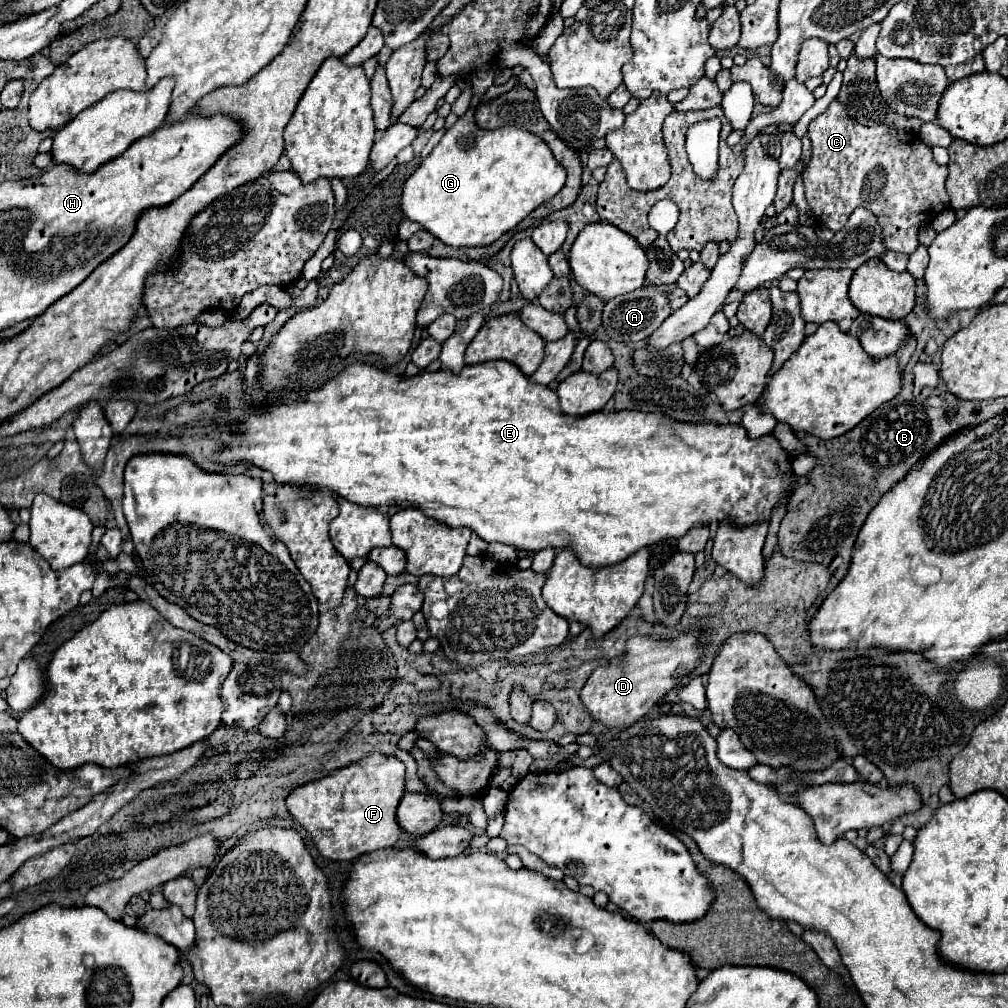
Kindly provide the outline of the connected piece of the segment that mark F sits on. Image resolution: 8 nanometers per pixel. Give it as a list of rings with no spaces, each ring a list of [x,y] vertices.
[[[373,753],[361,763],[297,787],[287,797],[287,809],[309,833],[321,857],[333,861],[353,861],[363,853],[393,847],[399,841],[403,829],[397,823],[397,803],[403,795],[405,765],[397,757]]]

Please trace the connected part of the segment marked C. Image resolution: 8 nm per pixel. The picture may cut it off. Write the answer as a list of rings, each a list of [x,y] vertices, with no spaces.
[[[835,99],[827,107],[827,111],[809,125],[809,139],[813,145],[813,157],[809,169],[803,175],[805,197],[815,213],[815,221],[831,231],[839,231],[857,207],[865,207],[879,217],[887,247],[891,251],[901,251],[911,255],[919,247],[917,229],[923,223],[929,223],[937,213],[945,211],[949,205],[949,197],[945,191],[945,179],[949,171],[947,167],[937,165],[933,161],[931,147],[921,143],[917,133],[909,133],[893,125],[877,125],[877,127],[859,125],[849,115],[847,107]]]

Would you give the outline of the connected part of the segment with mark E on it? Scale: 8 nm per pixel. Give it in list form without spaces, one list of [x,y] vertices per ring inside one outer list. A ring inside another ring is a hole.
[[[485,361],[477,365],[465,365],[461,373],[453,375],[447,369],[439,371],[421,371],[415,377],[399,377],[389,373],[387,369],[377,369],[369,363],[351,363],[333,377],[327,385],[305,391],[305,393],[283,393],[280,405],[272,408],[260,408],[251,414],[237,419],[237,427],[233,429],[233,441],[223,447],[223,451],[215,457],[221,465],[239,465],[253,463],[265,471],[273,473],[277,483],[287,483],[293,487],[305,487],[305,491],[331,491],[351,503],[369,505],[369,507],[419,507],[427,517],[433,517],[449,527],[469,527],[485,541],[497,541],[505,545],[513,545],[519,551],[535,553],[545,547],[565,549],[571,547],[579,555],[583,565],[589,567],[607,567],[625,561],[629,555],[639,551],[645,545],[653,545],[661,539],[679,539],[693,525],[723,521],[731,517],[735,525],[745,527],[751,523],[769,521],[769,515],[775,503],[787,495],[791,483],[805,483],[807,477],[795,477],[791,471],[791,459],[781,449],[773,435],[763,435],[761,439],[749,439],[743,425],[713,425],[713,423],[679,423],[661,413],[641,413],[641,411],[613,411],[613,413],[593,413],[581,419],[573,419],[565,415],[559,407],[559,397],[553,389],[545,385],[529,383],[529,379],[507,361]]]

